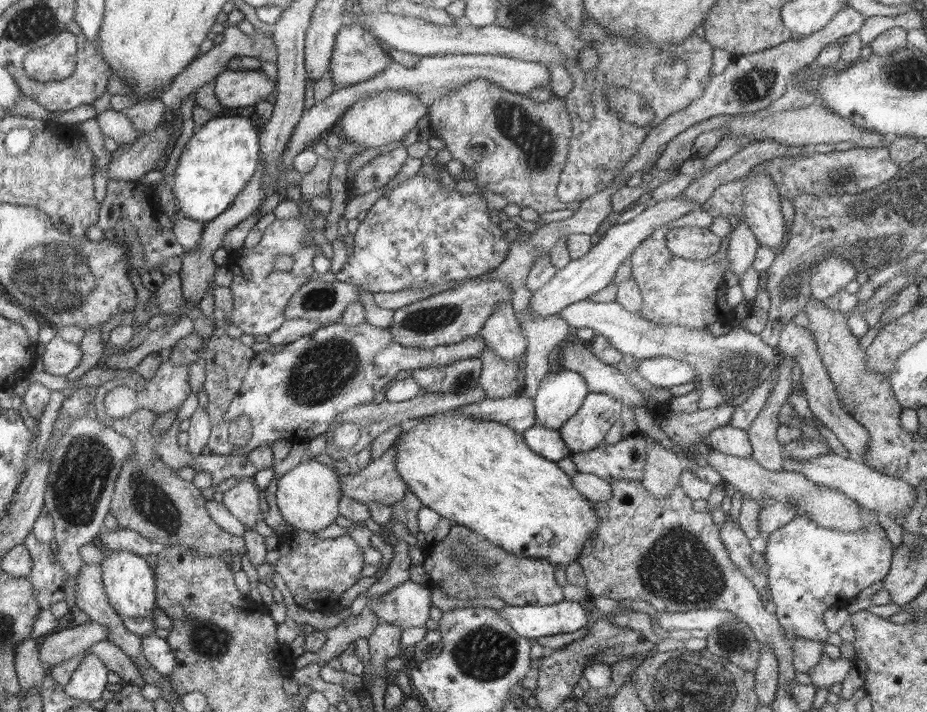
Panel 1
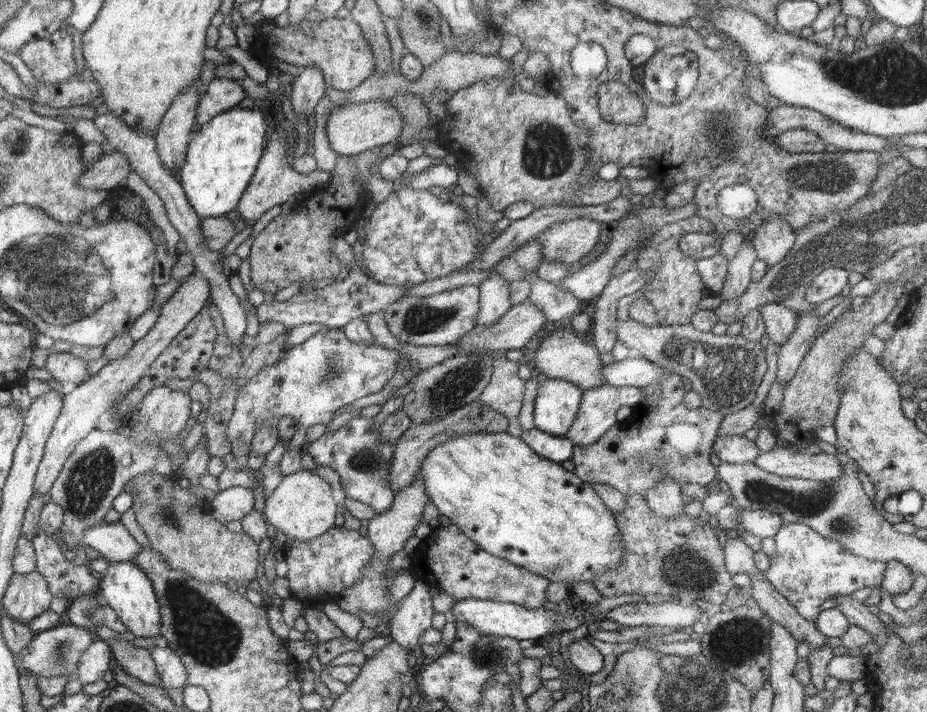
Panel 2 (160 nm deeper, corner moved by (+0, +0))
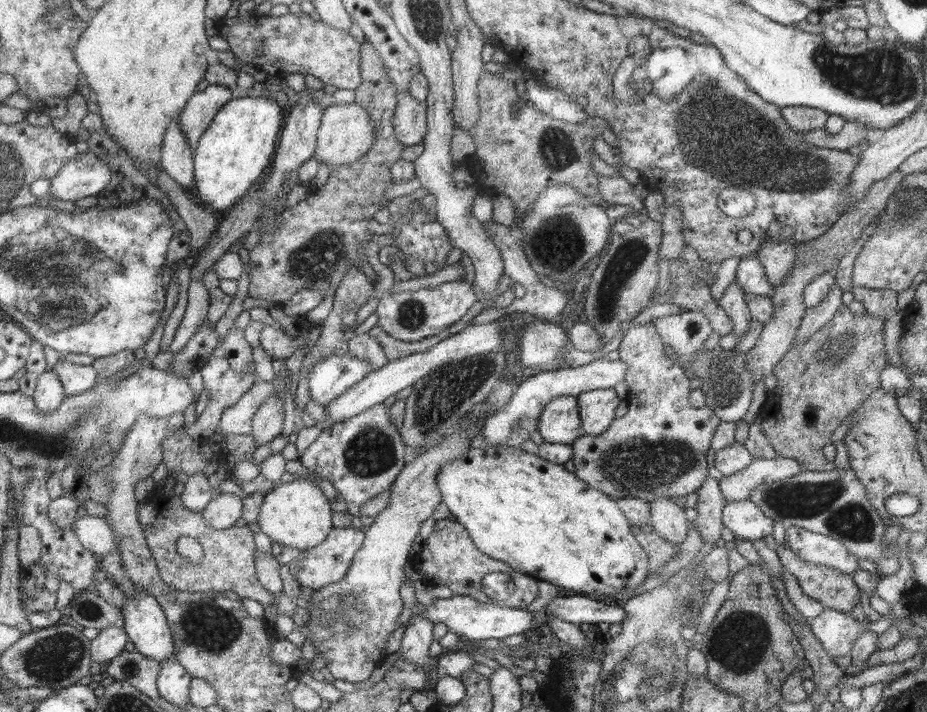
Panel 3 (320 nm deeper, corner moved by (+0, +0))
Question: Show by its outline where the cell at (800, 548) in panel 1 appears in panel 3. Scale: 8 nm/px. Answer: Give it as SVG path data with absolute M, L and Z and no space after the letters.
M788 525L785 531L785 541L803 561L834 567L851 577L852 572L860 568L857 556L834 537L792 525Z

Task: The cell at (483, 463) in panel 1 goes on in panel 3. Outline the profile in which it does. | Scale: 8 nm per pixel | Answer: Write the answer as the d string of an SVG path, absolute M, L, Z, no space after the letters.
M473 443L473 446L463 456L455 458L455 460L451 460L442 468L439 468L438 484L443 494L442 503L446 503L452 516L466 528L478 550L481 550L490 558L505 562L522 574L532 575L538 580L545 580L550 582L550 584L554 584L554 586L562 587L566 591L572 590L580 595L594 593L602 596L616 595L624 591L638 589L649 576L649 558L646 551L632 534L631 524L615 499L599 491L597 487L591 487L589 483L578 478L577 475L568 471L563 465L528 453L522 447L512 448L503 444L493 444L492 446L484 447L481 443Z

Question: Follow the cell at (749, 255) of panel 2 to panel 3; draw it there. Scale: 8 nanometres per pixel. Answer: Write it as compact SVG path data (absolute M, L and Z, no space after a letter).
M735 279L718 302L722 311L731 320L731 326L733 326L731 332L735 334L737 341L750 328L753 321L749 306L746 304L745 294L746 292Z

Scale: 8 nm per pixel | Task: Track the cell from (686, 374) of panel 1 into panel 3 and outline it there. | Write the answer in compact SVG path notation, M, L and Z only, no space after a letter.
M607 357L598 359L586 366L576 368L562 367L558 370L541 371L534 376L522 379L516 387L508 406L498 409L485 418L478 443L486 446L503 444L512 448L521 448L535 430L539 430L539 418L543 410L558 397L578 397L585 392L600 389L614 389L620 381L625 380L627 364L621 360L610 361Z

